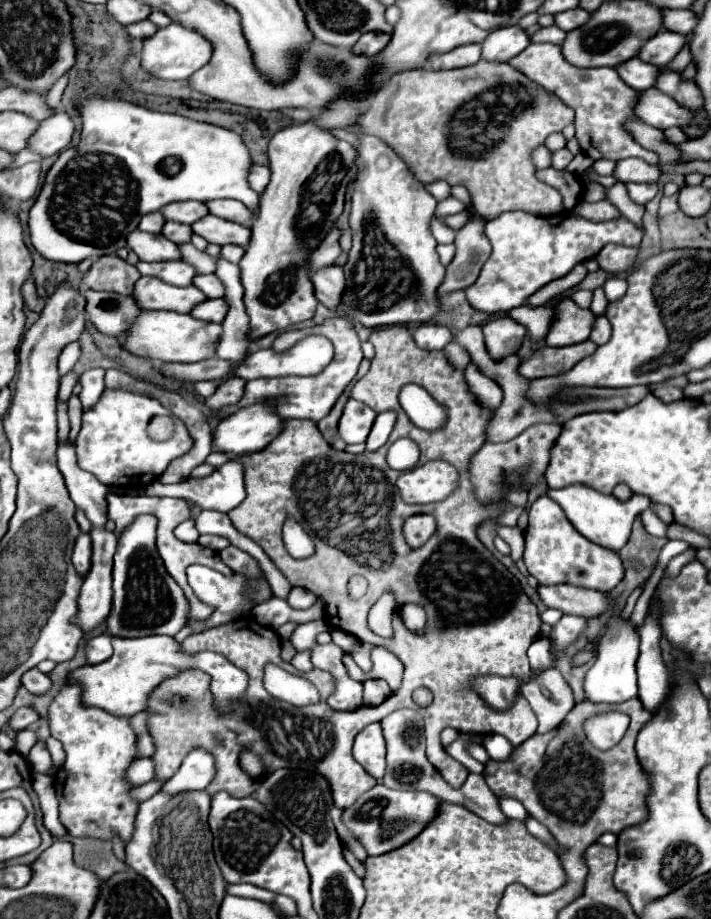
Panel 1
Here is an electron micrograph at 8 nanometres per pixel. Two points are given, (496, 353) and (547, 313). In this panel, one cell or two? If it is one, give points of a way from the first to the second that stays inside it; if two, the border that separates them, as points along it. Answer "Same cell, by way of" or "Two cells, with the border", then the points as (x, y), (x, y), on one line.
Two cells, with the border (507, 314), (508, 316), (510, 316), (510, 318), (513, 318), (514, 320), (516, 320), (516, 322), (519, 322), (522, 326), (526, 327), (527, 335)

